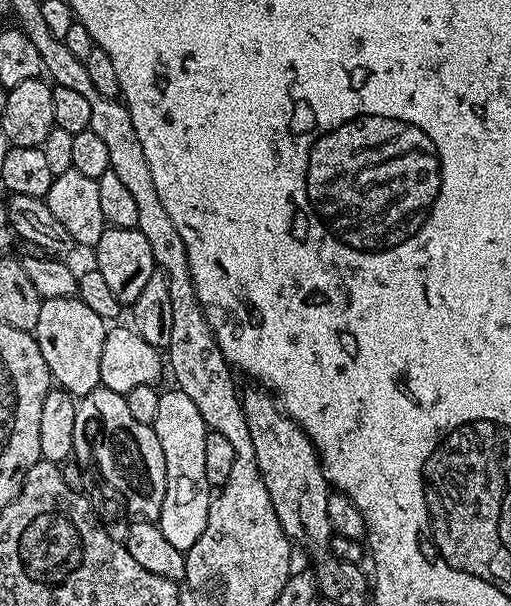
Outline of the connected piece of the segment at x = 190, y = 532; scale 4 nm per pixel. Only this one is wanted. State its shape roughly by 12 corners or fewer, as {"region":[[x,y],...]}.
{"region":[[178,388],[157,400],[165,500],[157,525],[173,548],[197,544],[213,487],[209,433]]}

